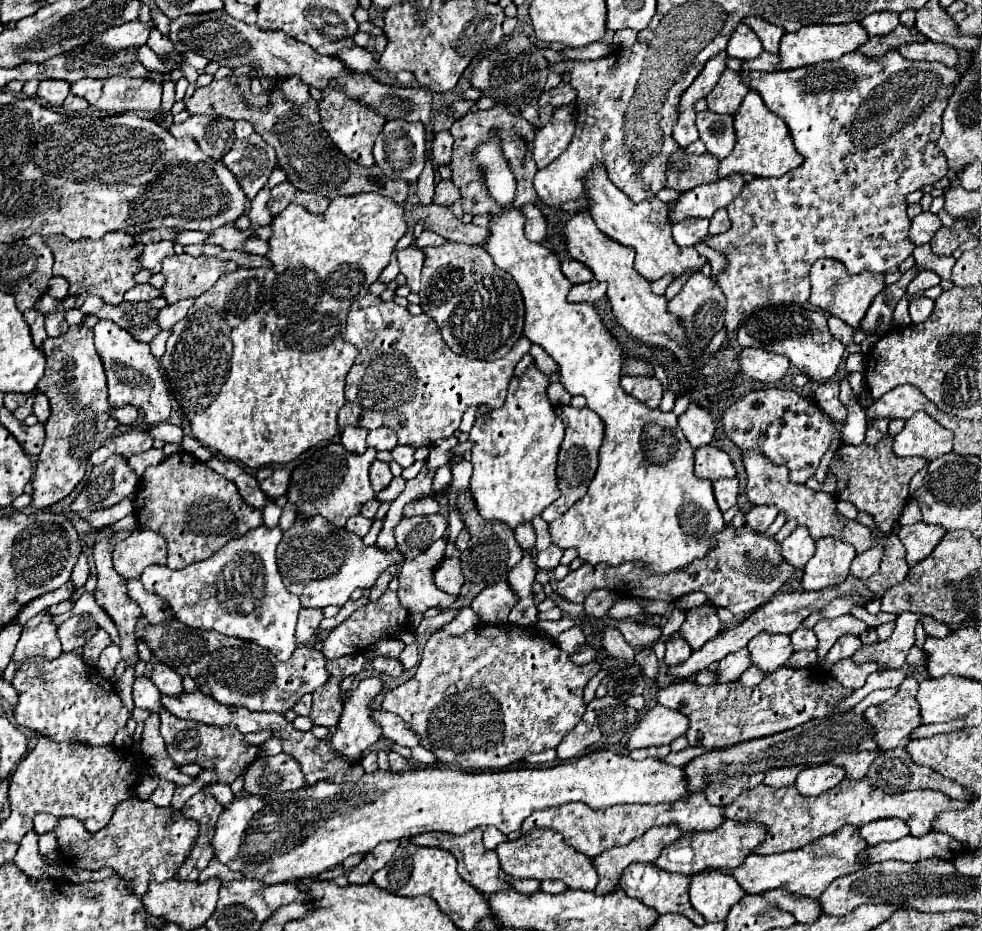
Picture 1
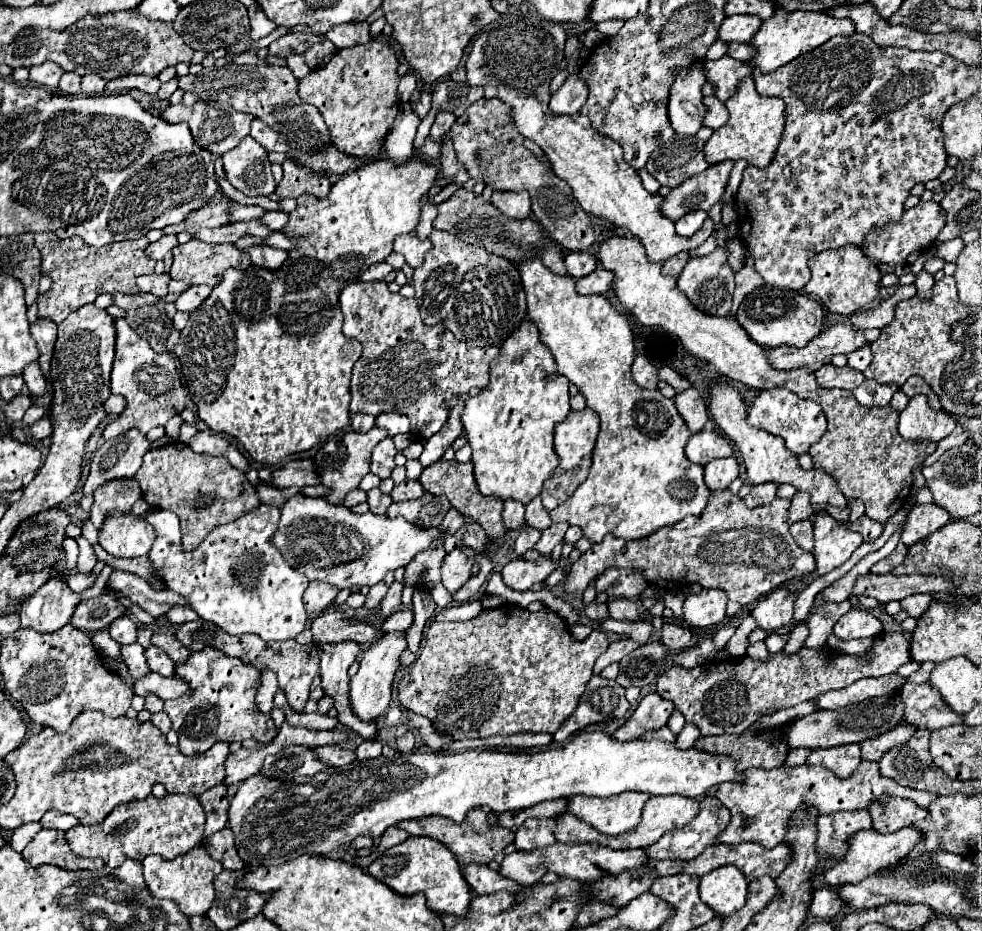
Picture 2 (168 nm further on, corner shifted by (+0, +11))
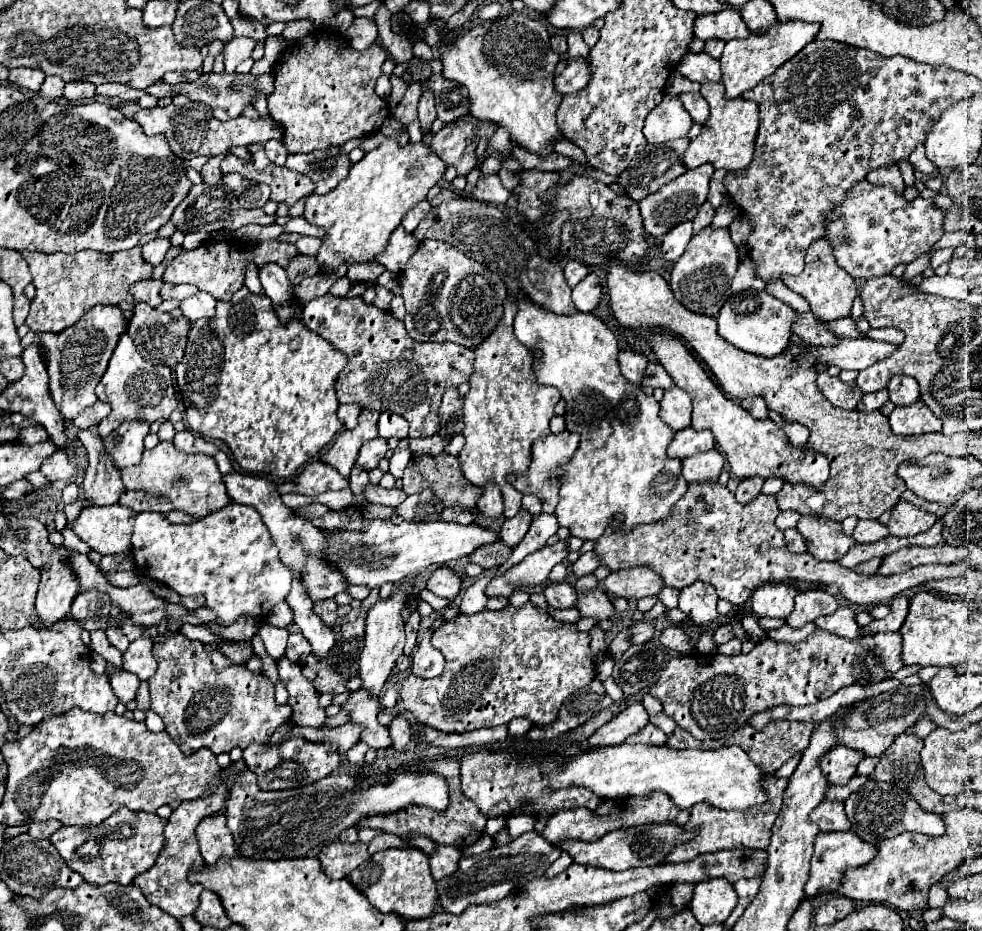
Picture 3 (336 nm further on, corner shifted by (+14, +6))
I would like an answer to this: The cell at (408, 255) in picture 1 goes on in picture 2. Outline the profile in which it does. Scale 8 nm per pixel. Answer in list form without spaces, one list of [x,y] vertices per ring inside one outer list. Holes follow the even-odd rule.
[[[414,232],[410,234],[402,234],[396,238],[394,242],[394,252],[402,254],[406,258],[406,264],[412,268],[422,266],[424,262],[424,254],[432,248],[432,242],[426,240],[418,240],[418,236],[414,236]]]

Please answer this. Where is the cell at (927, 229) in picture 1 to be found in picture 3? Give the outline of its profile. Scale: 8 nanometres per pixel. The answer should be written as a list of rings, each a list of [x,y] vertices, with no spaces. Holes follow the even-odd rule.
[[[868,181],[854,185],[848,201],[828,213],[828,243],[838,265],[854,279],[888,275],[896,265],[910,263],[926,253],[942,235],[942,209],[932,199],[914,199],[908,203],[890,187],[874,187]]]

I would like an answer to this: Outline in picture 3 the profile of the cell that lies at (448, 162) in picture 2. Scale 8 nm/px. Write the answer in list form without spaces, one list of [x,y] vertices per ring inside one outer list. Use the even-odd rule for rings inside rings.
[[[464,115],[452,123],[448,123],[440,133],[436,133],[430,141],[430,149],[450,167],[458,171],[458,175],[468,175],[476,165],[476,147],[482,139],[490,139],[496,131],[496,125],[490,121],[476,121],[472,115]]]

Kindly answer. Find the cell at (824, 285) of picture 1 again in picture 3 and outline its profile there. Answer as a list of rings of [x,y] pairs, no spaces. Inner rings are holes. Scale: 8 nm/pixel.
[[[826,239],[814,241],[810,245],[810,249],[806,253],[806,265],[804,265],[804,271],[800,275],[796,275],[796,277],[784,275],[782,281],[784,281],[784,285],[788,289],[792,289],[794,293],[802,295],[810,303],[812,313],[820,321],[824,321],[824,323],[834,321],[834,319],[840,319],[840,317],[850,317],[852,301],[858,295],[856,285],[854,285],[854,279],[848,273],[844,273],[844,269],[840,269],[840,265],[834,259],[832,247],[828,245]]]

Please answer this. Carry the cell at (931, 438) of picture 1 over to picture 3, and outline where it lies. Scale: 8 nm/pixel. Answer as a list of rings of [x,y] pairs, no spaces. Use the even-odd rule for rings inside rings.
[[[922,401],[908,407],[896,407],[888,419],[896,435],[922,435],[942,429],[942,421]]]

